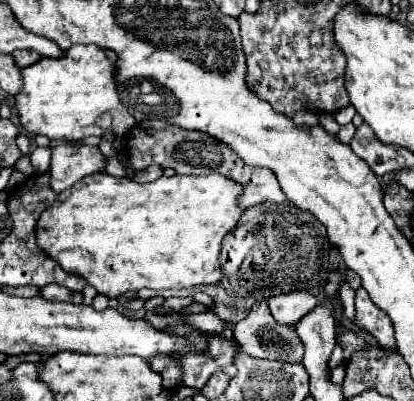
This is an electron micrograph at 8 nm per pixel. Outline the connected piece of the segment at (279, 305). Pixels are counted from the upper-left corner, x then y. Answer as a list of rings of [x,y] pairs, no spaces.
[[[292,291],[284,295],[274,295],[268,299],[270,313],[282,325],[296,325],[314,305],[318,305],[316,297],[308,291]]]

